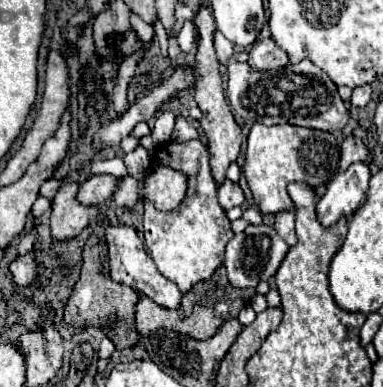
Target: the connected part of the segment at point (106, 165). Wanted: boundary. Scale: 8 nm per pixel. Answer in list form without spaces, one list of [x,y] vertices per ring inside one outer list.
[[[119,157],[108,160],[93,160],[90,165],[89,177],[102,173],[108,173],[120,178],[128,175],[126,166],[124,165],[123,160]]]

